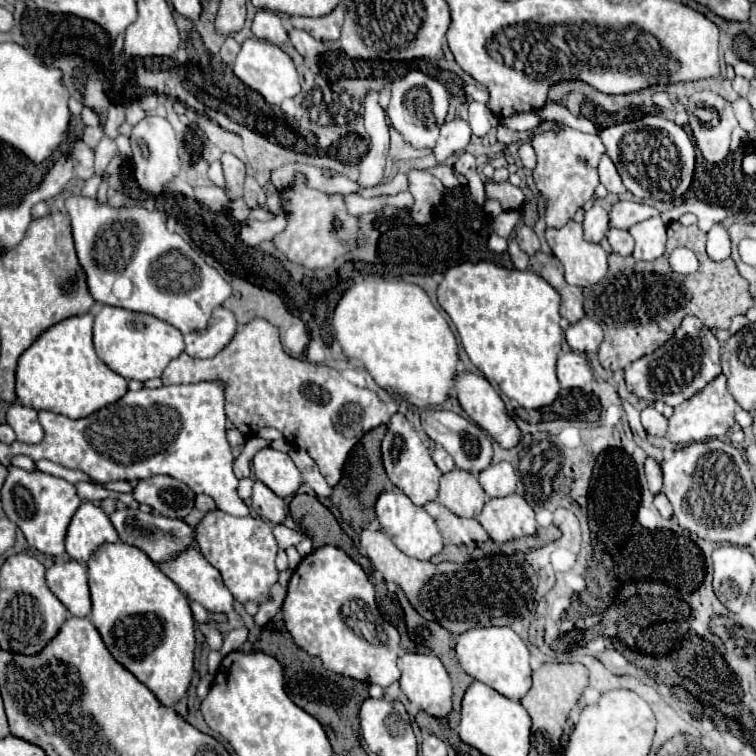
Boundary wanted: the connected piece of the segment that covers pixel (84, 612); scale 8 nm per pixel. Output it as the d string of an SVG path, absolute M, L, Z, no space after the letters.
M66 561L54 563L46 571L46 583L50 591L62 601L62 605L74 617L88 617L92 603L90 603L90 589L88 589L88 573L86 565L80 561Z

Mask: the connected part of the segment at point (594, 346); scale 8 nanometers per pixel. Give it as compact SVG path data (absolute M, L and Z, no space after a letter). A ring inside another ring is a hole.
M588 317L570 325L566 331L566 341L576 353L596 353L602 339L602 327Z

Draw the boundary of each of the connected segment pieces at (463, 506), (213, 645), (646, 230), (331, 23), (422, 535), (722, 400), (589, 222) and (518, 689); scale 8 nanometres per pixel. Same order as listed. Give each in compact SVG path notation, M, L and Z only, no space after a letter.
M454 469L442 475L440 493L436 501L450 509L454 515L472 519L482 511L486 503L486 493L480 487L476 475L462 469Z
M198 625L198 627L206 635L206 641L208 641L210 649L222 649L222 635L220 635L220 631L210 629L210 625Z
M652 217L648 221L636 223L634 227L630 227L630 235L636 241L634 259L654 261L664 253L666 223L660 217Z
M336 7L330 15L324 17L290 17L288 19L294 29L302 29L316 39L336 41L340 37L340 29L344 23L342 7Z
M392 491L392 493L382 493L376 501L376 517L382 527L382 531L390 537L390 541L408 557L420 559L420 561L430 561L434 555L438 555L444 547L442 535L438 533L438 527L434 519L422 509L416 507L402 491Z
M718 375L710 385L698 391L694 397L674 407L674 415L670 417L670 427L666 437L672 443L690 443L690 441L698 443L698 441L708 441L714 437L724 437L730 431L730 427L736 423L734 413L736 413L736 401L728 393L726 377Z
M594 205L590 211L584 213L582 227L584 227L584 239L586 241L600 243L608 231L608 213L600 205Z
M480 627L468 629L466 633L458 635L456 643L456 657L460 667L476 681L486 683L500 695L520 701L530 685L532 685L532 669L530 669L530 651L526 643L510 629L510 627Z

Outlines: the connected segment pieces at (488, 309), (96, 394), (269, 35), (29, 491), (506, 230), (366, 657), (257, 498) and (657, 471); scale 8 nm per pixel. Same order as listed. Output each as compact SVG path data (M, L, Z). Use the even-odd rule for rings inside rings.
M480 261L480 263L460 263L456 267L450 267L446 273L444 273L444 281L440 283L438 287L438 303L442 305L442 309L450 315L450 319L454 324L459 339L462 339L462 345L470 357L470 361L474 363L474 367L490 381L498 387L499 394L504 401L506 408L510 415L513 416L514 410L522 407L524 409L540 409L540 407L546 407L550 405L556 397L558 397L558 391L560 391L560 383L556 379L556 359L558 359L558 353L560 353L560 345L562 345L562 329L560 329L560 313L558 313L558 307L560 307L560 297L558 293L536 273L532 271L516 271L516 269L504 269L504 267L496 267L494 263L486 263L486 261Z
M90 313L64 319L44 331L22 353L16 369L16 395L22 405L82 419L126 395L128 381L108 369L94 351L92 325L94 317Z
M260 9L256 13L254 23L252 23L252 33L258 39L266 39L266 41L270 41L274 45L286 45L290 41L282 19L276 13L266 11L266 9Z
M8 465L8 479L2 489L2 503L6 515L22 529L26 541L42 551L44 555L62 555L64 553L64 537L66 529L72 521L72 515L80 507L80 497L72 483L52 477L42 471L28 473L14 465Z
M504 211L500 213L498 217L494 217L494 223L492 223L492 229L494 233L498 233L500 237L508 239L510 233L516 229L516 225L520 223L520 217L524 215L524 211Z
M320 547L300 561L290 579L288 595L284 599L284 623L294 643L308 655L320 657L328 671L364 683L376 683L380 687L390 687L400 679L400 669L396 665L402 653L400 635L392 625L386 625L386 621L378 613L374 601L374 587L368 581L368 575L338 547Z
M256 481L254 483L254 493L252 493L252 509L266 521L272 523L282 523L286 519L286 503L282 497L272 493L264 483Z
M654 459L646 461L646 479L650 485L650 493L658 495L662 491L662 469Z

